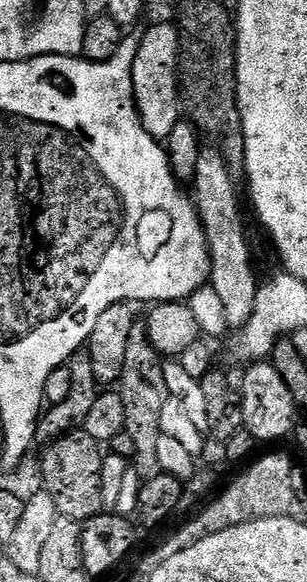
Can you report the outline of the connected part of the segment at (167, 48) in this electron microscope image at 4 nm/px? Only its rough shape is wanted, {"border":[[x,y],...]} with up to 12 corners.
{"border":[[179,31],[143,34],[131,92],[141,122],[165,140],[181,121]]}

